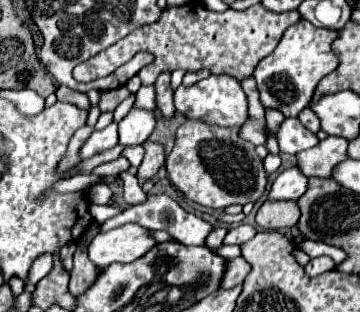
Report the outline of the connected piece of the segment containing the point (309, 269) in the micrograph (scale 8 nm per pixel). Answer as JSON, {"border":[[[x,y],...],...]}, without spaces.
{"border":[[[318,256],[318,258],[310,258],[310,262],[304,266],[304,270],[306,270],[308,276],[318,276],[318,274],[322,274],[326,270],[332,270],[334,266],[336,264],[334,264],[334,260],[330,256]]]}

